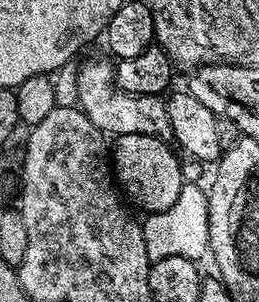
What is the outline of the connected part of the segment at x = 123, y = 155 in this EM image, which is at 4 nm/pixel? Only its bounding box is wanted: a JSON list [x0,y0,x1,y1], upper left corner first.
[113,135,185,212]

